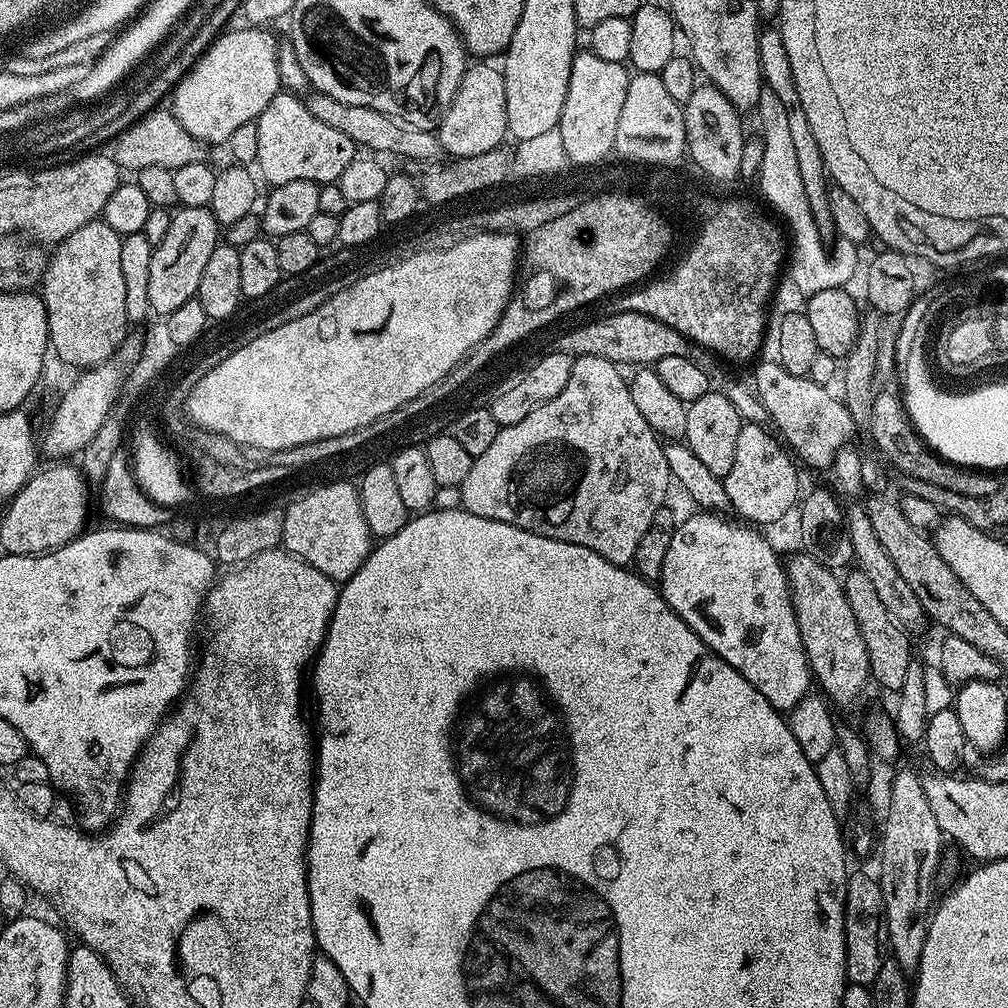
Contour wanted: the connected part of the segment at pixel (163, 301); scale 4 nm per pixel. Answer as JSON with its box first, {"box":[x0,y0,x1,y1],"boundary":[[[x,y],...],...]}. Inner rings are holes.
{"box":[150,207,222,318],"boundary":[[[181,207],[171,215],[169,230],[162,242],[153,247],[150,258],[150,306],[160,318],[168,317],[178,310],[178,306],[196,299],[198,282],[202,282],[202,270],[222,236],[211,207]]]}

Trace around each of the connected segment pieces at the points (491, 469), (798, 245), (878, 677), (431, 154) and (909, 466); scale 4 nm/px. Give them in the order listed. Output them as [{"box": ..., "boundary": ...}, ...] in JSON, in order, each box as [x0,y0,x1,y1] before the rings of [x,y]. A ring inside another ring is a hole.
[{"box":[459,356,670,565],"boundary":[[[577,356],[572,361],[570,378],[558,398],[530,410],[522,422],[500,429],[498,438],[481,456],[475,457],[470,474],[459,486],[459,503],[464,511],[518,526],[558,542],[586,546],[602,554],[606,562],[631,565],[638,542],[654,522],[654,514],[665,507],[670,475],[661,437],[638,414],[628,380],[614,362],[597,356]]]},{"box":[760,98,857,294],"boundary":[[[774,98],[774,102],[768,104],[768,114],[772,118],[774,136],[767,136],[762,141],[764,153],[760,156],[760,192],[764,195],[765,202],[784,219],[783,227],[790,237],[792,284],[798,291],[804,292],[803,294],[843,288],[850,276],[854,274],[857,245],[849,240],[840,240],[837,248],[832,252],[832,260],[828,257],[828,248],[824,245],[825,237],[814,222],[810,202],[806,202],[806,190],[802,187],[802,173],[798,170],[798,158],[795,157],[794,146],[790,139],[786,106],[781,106],[779,99]]]},{"box":[842,570,914,694],"boundary":[[[852,570],[848,574],[849,576],[845,575],[842,580],[846,602],[850,602],[850,610],[854,610],[858,630],[862,630],[862,642],[866,642],[866,654],[872,667],[872,680],[880,683],[892,694],[899,693],[905,681],[906,668],[914,660],[912,648],[908,645],[909,633],[896,624],[894,618],[890,618],[890,614],[886,614],[886,606],[882,606],[882,601],[874,591],[874,585],[870,582],[870,578],[866,578],[864,572]]]},{"box":[306,90,441,162],"boundary":[[[315,90],[307,93],[306,103],[310,114],[314,114],[318,122],[326,122],[326,126],[346,134],[346,138],[350,138],[357,146],[369,153],[389,152],[392,156],[405,156],[406,159],[412,160],[411,162],[427,162],[441,155],[440,138],[435,131],[410,128],[402,118],[382,114],[382,110],[370,110],[370,106],[343,104],[338,102],[338,98],[330,98],[330,94],[322,94]]]},{"box":[866,390,1001,496],"boundary":[[[884,390],[877,391],[866,428],[867,431],[872,431],[872,440],[876,443],[877,450],[901,472],[901,477],[918,482],[931,482],[933,486],[942,486],[945,490],[954,490],[957,494],[967,496],[989,496],[994,494],[994,490],[998,490],[1001,481],[999,475],[988,470],[952,464],[937,455],[921,439],[899,395],[895,396],[894,393]]]}]

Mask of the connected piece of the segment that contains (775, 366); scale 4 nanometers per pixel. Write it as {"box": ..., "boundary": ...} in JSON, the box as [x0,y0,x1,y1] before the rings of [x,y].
{"box":[754,358,858,469],"boundary":[[[772,358],[757,366],[754,387],[762,406],[766,406],[770,414],[775,431],[783,437],[787,447],[812,467],[831,469],[835,452],[853,439],[852,431],[858,428],[843,399],[839,395],[831,396],[825,385],[809,380],[807,376],[790,374]]]}

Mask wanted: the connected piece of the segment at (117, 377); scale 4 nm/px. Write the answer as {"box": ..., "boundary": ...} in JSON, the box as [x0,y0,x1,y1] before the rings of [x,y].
{"box":[42,362,122,460],"boundary":[[[105,362],[97,368],[81,371],[72,383],[63,389],[64,397],[52,414],[52,425],[46,432],[44,446],[42,442],[43,451],[45,448],[53,460],[68,458],[70,454],[75,455],[82,451],[111,414],[122,386],[122,372],[120,374],[119,366],[112,363]]]}

